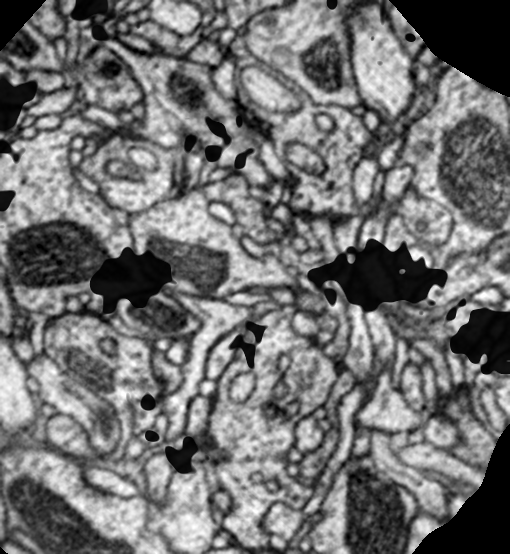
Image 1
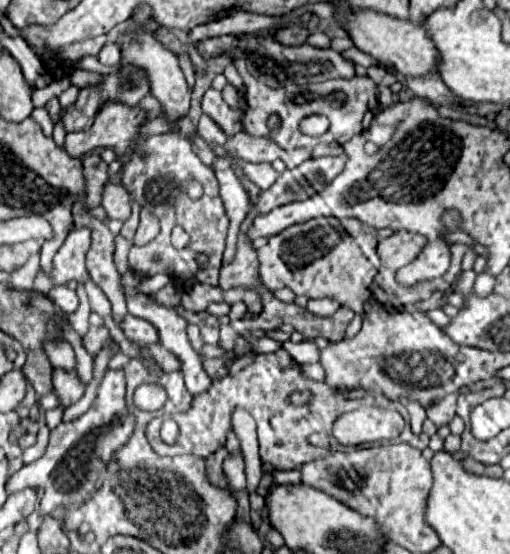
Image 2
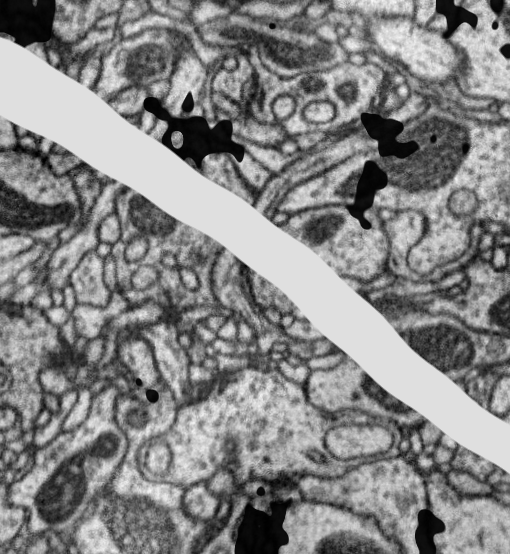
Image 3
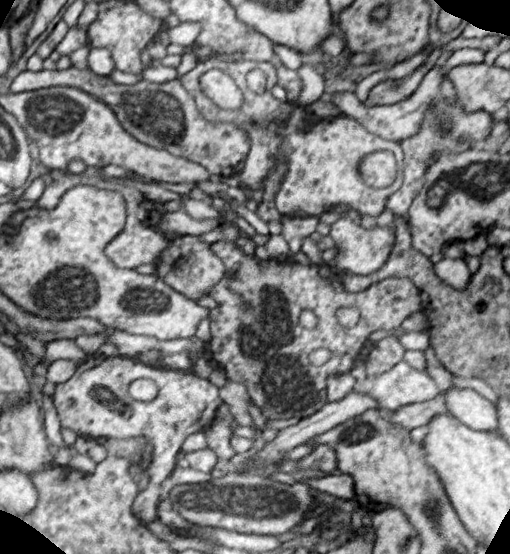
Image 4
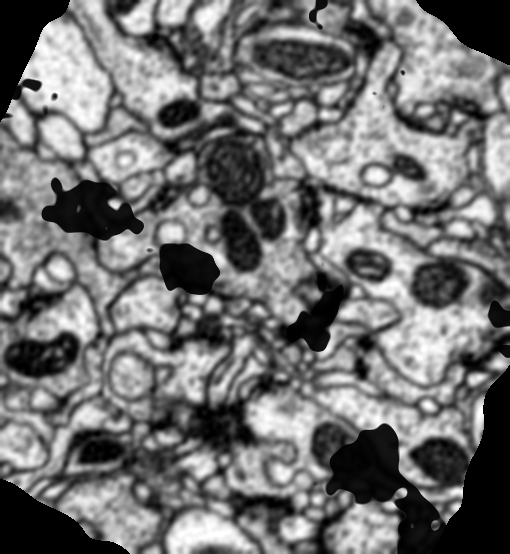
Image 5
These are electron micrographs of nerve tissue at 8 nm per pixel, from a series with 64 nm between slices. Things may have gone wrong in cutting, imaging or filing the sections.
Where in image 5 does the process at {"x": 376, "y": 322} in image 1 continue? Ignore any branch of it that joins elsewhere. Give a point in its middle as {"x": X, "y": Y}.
{"x": 151, "y": 303}

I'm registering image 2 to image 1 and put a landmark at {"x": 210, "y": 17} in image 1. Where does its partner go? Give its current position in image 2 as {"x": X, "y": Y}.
{"x": 462, "y": 440}

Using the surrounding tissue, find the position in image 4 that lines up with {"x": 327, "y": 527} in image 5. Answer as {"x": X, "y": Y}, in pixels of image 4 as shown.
{"x": 161, "y": 34}

